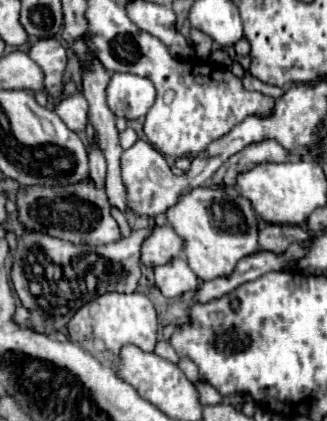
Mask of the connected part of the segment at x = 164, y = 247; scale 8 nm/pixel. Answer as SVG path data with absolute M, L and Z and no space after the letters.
M154 226L150 236L142 242L140 248L140 260L144 266L162 266L168 260L172 260L172 256L178 256L182 252L182 240L180 236L176 236L176 232L172 232L172 228L168 226Z

